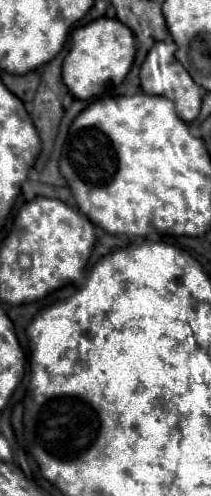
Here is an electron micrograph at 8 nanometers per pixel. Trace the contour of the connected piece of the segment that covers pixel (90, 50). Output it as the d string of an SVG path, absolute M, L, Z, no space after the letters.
M99 17L72 32L71 51L63 61L63 83L73 97L91 101L99 97L107 85L119 85L127 77L135 57L135 37L127 25L109 17Z

